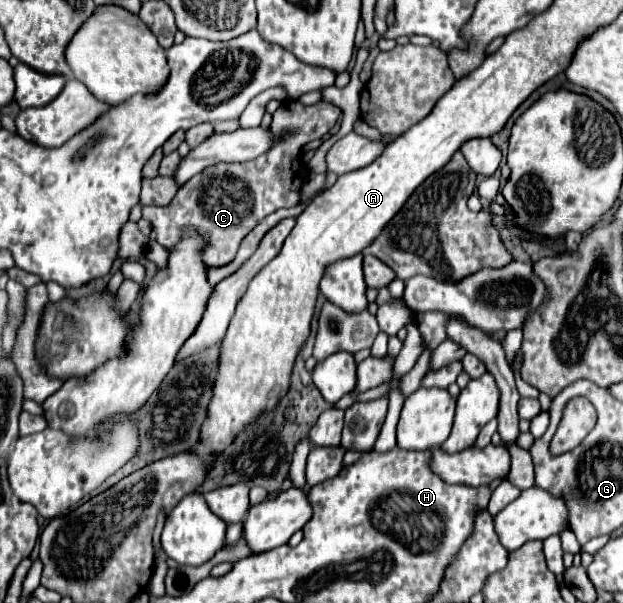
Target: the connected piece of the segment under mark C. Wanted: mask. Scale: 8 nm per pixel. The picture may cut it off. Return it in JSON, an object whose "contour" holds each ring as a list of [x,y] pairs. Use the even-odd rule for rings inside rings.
{"contour":[[[285,101],[271,121],[271,133],[275,133],[275,145],[263,155],[247,163],[221,163],[203,169],[179,187],[177,195],[167,207],[143,205],[143,219],[147,219],[157,233],[157,241],[173,249],[183,237],[185,227],[193,227],[205,241],[203,261],[209,267],[231,263],[239,243],[245,235],[269,213],[281,207],[293,207],[299,203],[299,189],[305,183],[305,169],[301,163],[301,147],[313,139],[321,139],[339,117],[341,109],[333,103],[319,101],[311,107],[299,101]]]}

